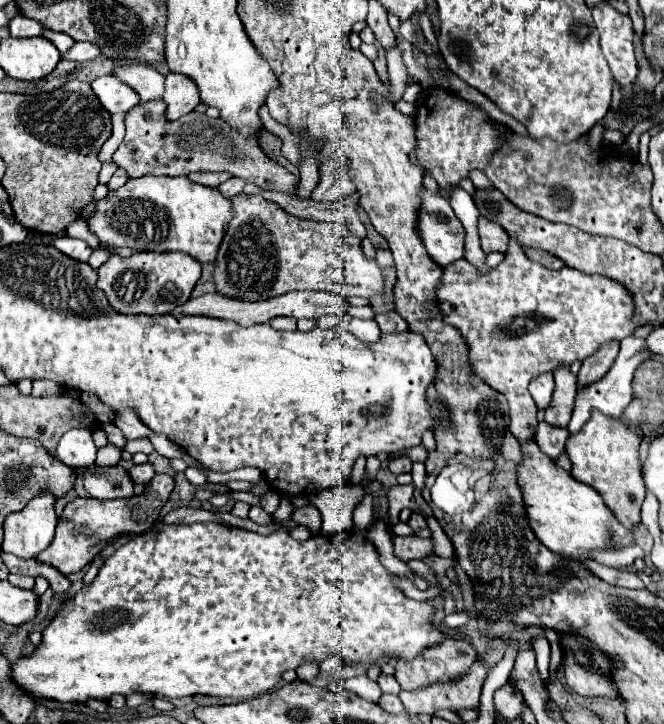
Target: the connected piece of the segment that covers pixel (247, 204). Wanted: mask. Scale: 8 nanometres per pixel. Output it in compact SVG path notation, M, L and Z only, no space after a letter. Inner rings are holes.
M239 194L231 202L235 216L215 262L217 292L237 300L267 300L293 290L325 290L343 298L381 294L381 268L363 256L361 240L343 224L289 216L279 204L259 194Z

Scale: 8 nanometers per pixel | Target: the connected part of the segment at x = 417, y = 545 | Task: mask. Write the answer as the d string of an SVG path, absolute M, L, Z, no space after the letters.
M397 536L393 540L393 554L403 560L423 560L425 556L429 556L433 552L433 544L429 538L417 538L417 536Z

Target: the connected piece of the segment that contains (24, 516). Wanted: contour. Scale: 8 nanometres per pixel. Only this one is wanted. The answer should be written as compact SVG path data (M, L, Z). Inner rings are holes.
M41 492L41 496L35 496L25 510L19 510L11 516L7 516L5 520L5 540L1 544L3 552L11 552L19 558L35 558L39 552L43 552L49 544L51 538L55 534L55 526L57 526L57 514L55 514L55 496L51 496L51 492Z

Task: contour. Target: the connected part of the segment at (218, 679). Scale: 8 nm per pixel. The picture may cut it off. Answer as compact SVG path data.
M157 524L157 526L161 528L159 534L149 530L145 534L131 536L127 544L123 544L117 552L113 552L101 566L95 580L89 586L83 586L75 598L69 598L61 604L59 612L53 616L53 620L43 630L41 644L33 650L33 654L23 656L11 664L11 680L25 694L29 694L35 702L57 700L63 704L87 704L93 698L107 702L113 694L129 696L133 692L165 696L165 698L207 694L207 696L219 696L219 698L247 700L247 698L255 698L263 692L273 690L281 682L281 672L293 670L305 660L323 662L333 650L341 652L343 658L349 662L355 662L355 660L377 662L383 656L411 660L419 656L425 648L443 642L443 634L431 626L433 606L429 602L411 600L401 590L397 590L391 582L393 574L389 574L379 562L377 548L367 538L355 534L353 530L339 532L335 536L313 536L305 542L297 542L285 530L263 536L257 532L227 528L221 524L191 524L191 526Z

